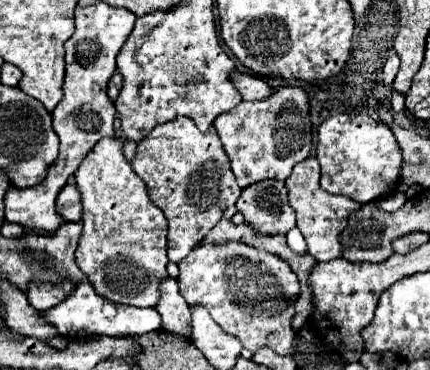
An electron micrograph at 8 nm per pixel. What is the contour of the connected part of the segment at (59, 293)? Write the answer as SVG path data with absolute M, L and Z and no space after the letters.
M32 282L28 288L28 302L36 310L44 312L52 308L54 304L62 302L70 292L74 290L74 284L60 284L60 286L50 286L50 284L38 284Z

